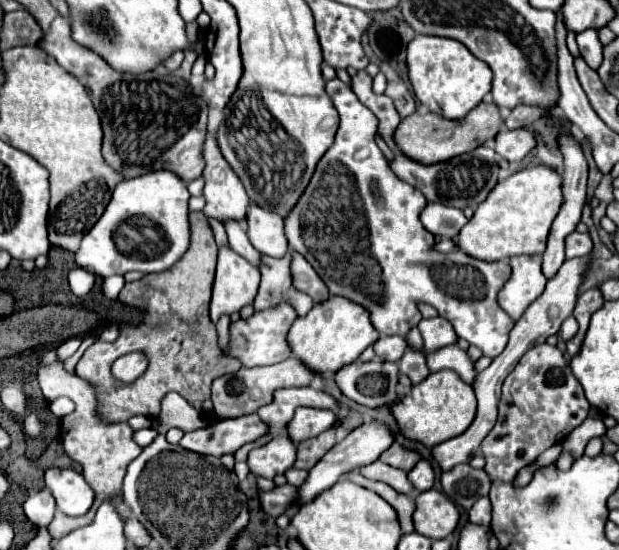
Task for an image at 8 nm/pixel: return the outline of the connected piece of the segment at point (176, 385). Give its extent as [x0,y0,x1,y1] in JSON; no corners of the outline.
[76,211,242,423]

